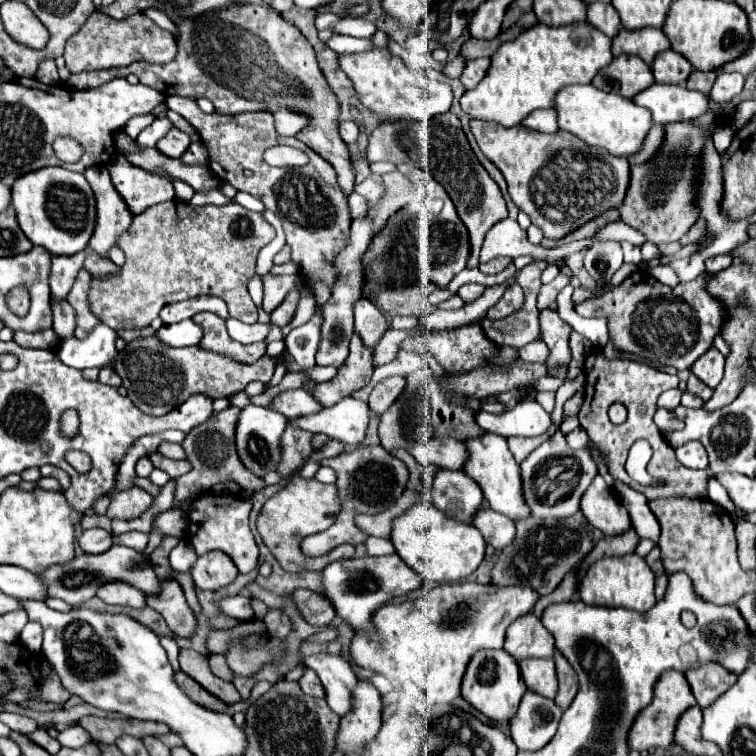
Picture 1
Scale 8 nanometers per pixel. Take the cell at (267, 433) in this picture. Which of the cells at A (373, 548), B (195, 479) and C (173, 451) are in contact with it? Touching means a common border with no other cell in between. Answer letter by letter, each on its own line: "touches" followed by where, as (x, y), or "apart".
A: apart
B: touches (237, 452)
C: apart

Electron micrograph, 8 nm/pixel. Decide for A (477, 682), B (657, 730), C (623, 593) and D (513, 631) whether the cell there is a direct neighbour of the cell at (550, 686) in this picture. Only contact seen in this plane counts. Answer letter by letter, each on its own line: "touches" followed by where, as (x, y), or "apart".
A: touches (521, 676)
B: apart
C: apart
D: touches (535, 657)

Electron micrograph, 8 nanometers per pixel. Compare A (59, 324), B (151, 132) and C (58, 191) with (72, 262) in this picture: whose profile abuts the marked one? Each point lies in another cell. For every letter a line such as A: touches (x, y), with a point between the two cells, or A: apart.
A: touches (58, 299)
B: apart
C: touches (68, 254)

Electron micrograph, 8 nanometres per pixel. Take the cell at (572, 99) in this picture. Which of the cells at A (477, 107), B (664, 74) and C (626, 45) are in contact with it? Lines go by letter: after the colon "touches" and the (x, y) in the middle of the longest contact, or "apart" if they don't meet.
A: touches (565, 87)
B: apart
C: apart

